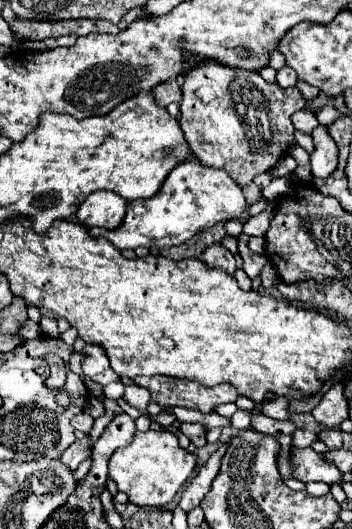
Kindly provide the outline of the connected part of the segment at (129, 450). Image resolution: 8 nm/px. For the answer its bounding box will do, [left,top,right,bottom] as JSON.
[108,433,196,507]

